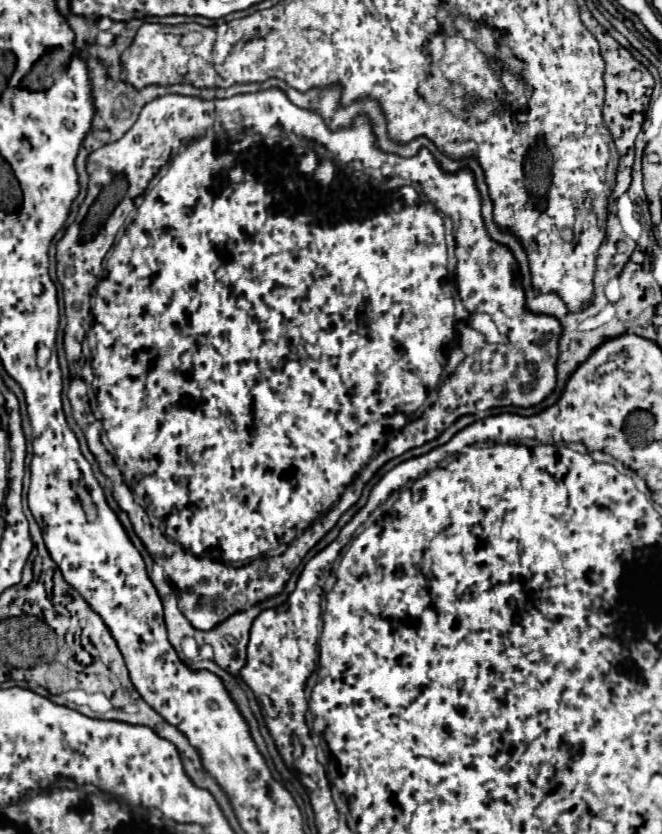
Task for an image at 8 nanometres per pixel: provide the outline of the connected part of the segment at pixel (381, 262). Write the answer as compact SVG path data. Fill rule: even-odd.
M271 88L271 90L263 90L263 92L255 92L255 94L241 94L241 96L233 96L233 98L225 98L225 100L201 100L201 98L191 98L191 96L177 96L177 94L169 94L169 96L161 96L161 98L157 98L157 100L153 100L153 102L149 102L149 104L145 104L145 108L141 110L141 114L139 114L139 120L133 124L133 128L121 138L121 140L117 140L117 142L111 142L111 144L105 144L105 146L101 146L99 150L95 150L95 152L91 152L89 156L87 156L87 172L89 172L89 188L87 188L87 196L85 196L85 200L83 200L83 204L79 206L79 214L77 214L77 220L67 228L67 232L65 232L64 236L61 240L57 243L56 246L56 260L57 260L57 280L61 282L61 286L63 286L63 294L65 294L65 316L67 316L67 326L65 326L65 352L67 352L67 360L73 364L73 362L77 362L79 358L81 358L81 342L83 342L83 338L87 336L87 342L89 342L89 350L91 350L91 356L89 356L89 364L91 364L91 368L93 368L93 376L95 376L95 380L93 380L93 390L95 390L95 398L97 398L97 408L99 408L99 412L101 412L101 420L93 414L93 408L91 408L91 400L89 400L89 388L87 388L87 384L85 384L85 380L83 378L79 378L79 376L75 376L73 380L71 380L71 386L69 386L69 400L71 400L71 406L73 406L73 418L77 420L77 424L81 426L81 430L85 432L85 438L87 438L87 444L89 444L89 450L93 452L93 456L95 456L95 460L99 462L99 468L101 468L101 472L105 474L105 476L109 476L115 484L115 488L113 488L113 498L117 500L117 504L119 504L119 508L123 510L123 512L127 512L127 516L129 516L129 520L131 520L131 524L133 524L133 530L135 530L135 534L141 538L141 542L145 544L145 548L147 548L147 552L151 554L151 558L157 562L157 564L161 564L163 566L163 572L165 572L165 578L169 580L169 584L173 586L173 588L177 588L175 590L175 594L177 594L177 600L179 600L179 610L185 614L185 618L197 628L197 630L211 630L211 628L215 628L217 624L221 624L223 620L227 620L231 614L235 614L235 612L243 612L243 610L247 610L247 608L251 608L253 604L257 604L257 602L261 602L261 600L265 600L265 598L269 598L269 596L275 596L275 594L279 594L281 590L283 590L283 586L285 586L285 582L289 580L289 576L291 576L291 572L299 566L299 562L303 560L303 556L321 540L321 536L323 534L327 534L333 526L335 526L335 522L339 520L339 516L347 510L347 508L351 508L357 500L359 500L359 496L361 496L361 490L363 490L363 486L365 486L365 482L387 462L387 460L391 460L391 458L395 458L395 456L399 456L399 454L403 454L403 452L407 452L409 448L415 448L415 446L421 446L423 442L427 442L427 440L433 440L433 438L437 438L443 430L447 430L459 416L465 416L465 414L477 414L477 412L483 412L483 410L489 410L489 408L495 408L495 406L521 406L521 408L527 408L527 406L533 406L533 404L539 404L545 396L549 396L551 392L553 392L553 388L555 388L555 362L557 362L557 340L559 340L559 336L561 336L561 326L557 324L557 320L553 320L551 316L533 316L531 312L525 312L525 306L511 306L509 308L509 312L511 314L503 314L503 312L507 312L507 308L503 310L499 310L499 332L507 338L507 342L503 342L503 344L499 344L499 348L503 348L503 350L499 350L499 366L493 366L493 358L495 358L495 344L489 344L489 342L485 342L485 338L481 336L481 334L459 334L459 340L461 340L461 350L465 352L465 358L463 358L463 362L459 364L459 368L453 372L453 374L449 374L449 378L445 378L443 382L441 382L441 386L439 386L439 392L437 392L437 400L433 402L433 404L429 404L419 416L411 416L421 404L423 404L423 400L427 398L427 394L437 386L437 382L439 382L439 378L441 378L441 370L443 370L443 366L445 366L445 358L447 358L447 348L449 348L449 344L451 344L451 340L455 338L455 318L453 318L453 310L455 310L455 306L453 306L453 294L451 294L451 280L449 280L449 272L447 272L447 248L445 248L445 228L443 228L443 220L439 218L439 212L443 212L447 218L451 218L453 220L453 236L455 236L455 258L457 258L457 266L455 266L455 270L453 270L453 274L455 274L455 282L457 282L457 292L459 292L459 288L461 288L461 300L497 300L497 308L499 308L499 300L501 300L501 246L497 244L497 242L491 242L491 238L487 236L487 232L485 232L485 224L482 217L482 202L481 198L479 198L479 192L477 192L477 188L475 188L475 178L473 178L473 174L469 172L469 170L461 170L461 172L455 172L455 174L445 174L441 168L439 168L439 164L433 160L433 156L427 152L427 150L421 150L419 152L419 156L415 156L413 160L409 160L409 158L401 158L401 156L397 156L397 154L387 154L387 152L381 152L381 150L377 150L375 148L375 136L373 136L373 130L371 130L371 124L369 124L369 120L365 118L365 116L359 116L355 122L353 122L353 126L351 128L347 128L347 130L337 130L337 132L331 132L327 126L325 126L325 122L321 120L321 116L317 114L317 112L309 112L309 110L301 110L301 108L297 108L293 102L289 102L287 100L287 96L281 92L281 90L275 90L275 88ZM233 126L235 128L253 128L253 132L251 130L241 130L241 134L239 136L235 136L235 138L229 138L227 134L221 134L221 136L213 136L213 134L205 134L205 130L207 128L213 128L213 130L217 130L217 132L225 132L225 130L233 130ZM273 126L281 126L285 132L291 132L291 134L295 134L295 136L279 136L279 134L271 134L271 136L265 136L267 134L267 130L271 130ZM185 138L197 138L197 140L193 140L193 144L191 146L187 146L183 152L179 152L173 160L171 160L171 154L175 154L177 150L179 150L179 146L181 146L181 142L185 140ZM297 138L301 138L301 140L305 139L307 141L314 140L316 141L316 145L324 146L325 149L330 153L332 153L335 156L337 156L337 160L341 162L341 166L337 164L337 162L333 162L333 166L335 166L335 178L333 178L333 182L329 184L329 186L325 186L325 184L321 184L319 180L317 180L317 170L315 170L315 166L317 166L317 160L321 158L319 154L317 154L317 146L309 146L309 144L301 144L301 140L297 140ZM171 160L171 164L169 164L169 168L167 168L167 174L157 182L157 186L153 188L153 190L149 190L147 192L147 196L145 196L145 200L143 200L143 204L141 206L135 206L135 200L131 200L129 196L131 194L143 194L145 190L147 190L147 186L149 186L149 182L151 182L151 178L167 164ZM361 166L369 166L369 168L382 168L383 172L383 166L385 166L385 177L393 176L393 174L397 174L397 176L403 176L405 180L409 180L409 182L417 182L417 184L421 184L421 188L425 186L425 195L423 193L417 192L415 188L411 188L411 186L405 186L405 188L401 188L401 190L397 190L397 192L391 192L391 194L387 194L387 190L389 190L389 184L391 182L387 182L379 172L375 172L373 176L367 176L365 174L365 168ZM87 216L91 216L93 218L93 222L87 226L87 232L81 232L81 222L85 224L85 220L83 218L87 218ZM115 218L115 222L121 222L121 218L125 218L125 220L129 220L131 218L131 222L123 228L123 222L121 222L121 228L117 230L115 228L115 224L111 222ZM119 232L123 232L121 234L121 238L119 238L119 242L115 244L115 236L119 234ZM475 362L479 362L481 364L481 370L479 372L473 372L473 364ZM103 432L107 434L107 438L109 438L109 442L111 442L111 446L113 446L113 450L115 450L115 456L111 456L111 452L103 446ZM237 560L249 560L251 562L251 566L233 566L231 562L237 562Z

